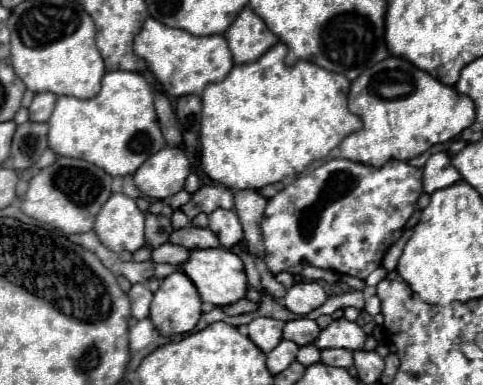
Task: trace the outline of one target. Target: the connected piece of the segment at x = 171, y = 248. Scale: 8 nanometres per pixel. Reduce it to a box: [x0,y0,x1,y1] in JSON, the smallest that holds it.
[151,242,191,266]

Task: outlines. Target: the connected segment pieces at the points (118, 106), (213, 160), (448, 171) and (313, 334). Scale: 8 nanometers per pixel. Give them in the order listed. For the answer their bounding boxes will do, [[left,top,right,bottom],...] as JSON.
[[49,72,165,176],[201,42,361,190],[423,152,461,194],[283,318,321,346]]

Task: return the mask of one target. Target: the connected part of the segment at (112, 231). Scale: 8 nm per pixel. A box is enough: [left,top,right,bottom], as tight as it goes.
[95,194,145,252]

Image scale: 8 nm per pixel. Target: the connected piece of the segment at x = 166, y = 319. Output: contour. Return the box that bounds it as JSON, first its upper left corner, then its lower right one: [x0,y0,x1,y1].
[151,270,201,336]

